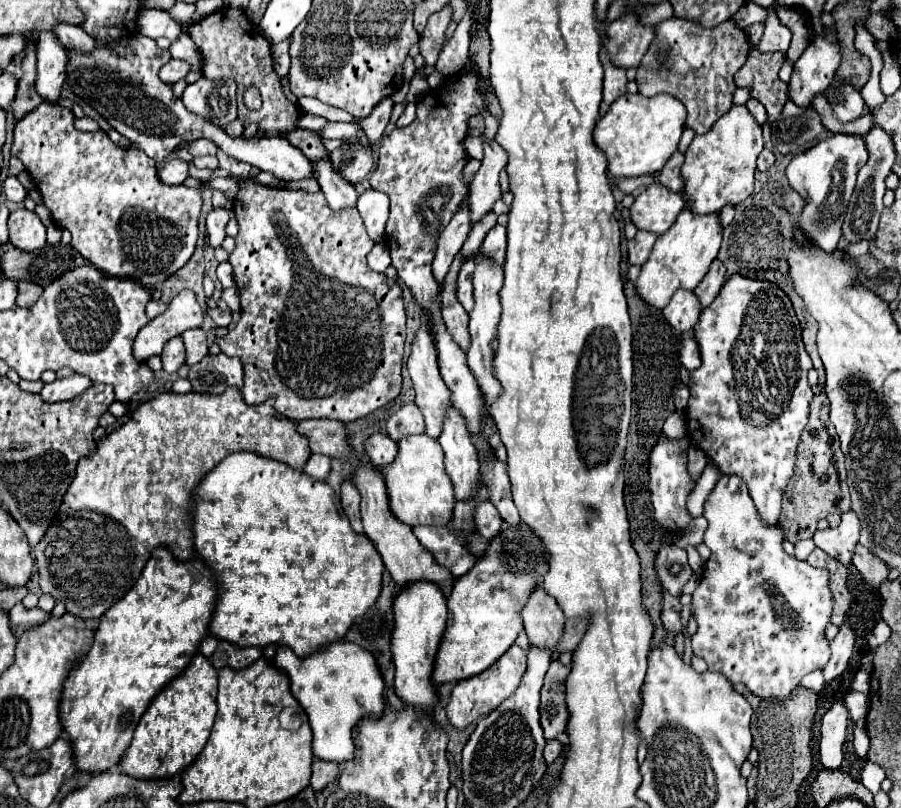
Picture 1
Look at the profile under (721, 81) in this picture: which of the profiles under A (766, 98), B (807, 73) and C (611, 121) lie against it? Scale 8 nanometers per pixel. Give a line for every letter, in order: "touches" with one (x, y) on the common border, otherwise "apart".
A: touches (735, 74)
B: apart
C: touches (671, 96)

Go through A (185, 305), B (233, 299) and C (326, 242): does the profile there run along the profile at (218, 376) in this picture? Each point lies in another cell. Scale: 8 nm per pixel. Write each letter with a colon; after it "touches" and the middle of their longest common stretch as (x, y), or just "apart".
A: apart
B: apart
C: touches (241, 362)

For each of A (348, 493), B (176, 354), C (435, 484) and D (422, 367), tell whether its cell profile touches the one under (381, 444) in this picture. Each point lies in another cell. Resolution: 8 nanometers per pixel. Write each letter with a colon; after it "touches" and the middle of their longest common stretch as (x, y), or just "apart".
A: apart
B: apart
C: touches (393, 457)
D: apart

